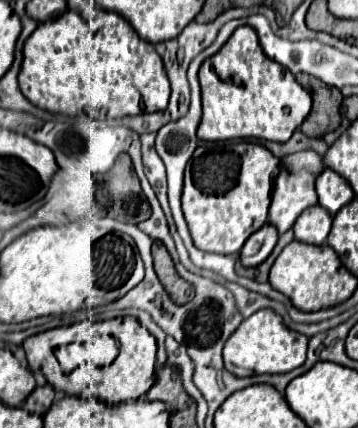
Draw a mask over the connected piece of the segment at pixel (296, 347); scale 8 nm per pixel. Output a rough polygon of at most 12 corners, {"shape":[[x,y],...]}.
{"shape":[[274,310],[242,320],[224,344],[234,376],[284,374],[308,338]]}

